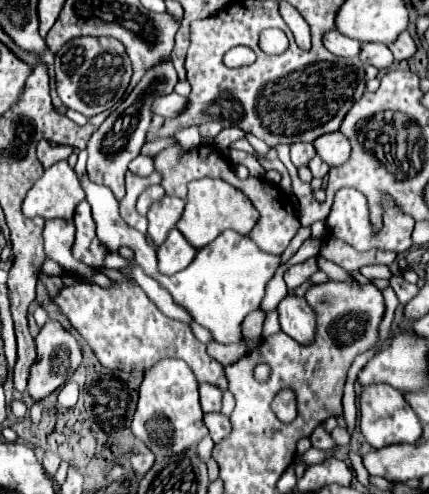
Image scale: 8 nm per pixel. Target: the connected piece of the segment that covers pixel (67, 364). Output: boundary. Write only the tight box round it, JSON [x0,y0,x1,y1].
[26,320,82,402]

